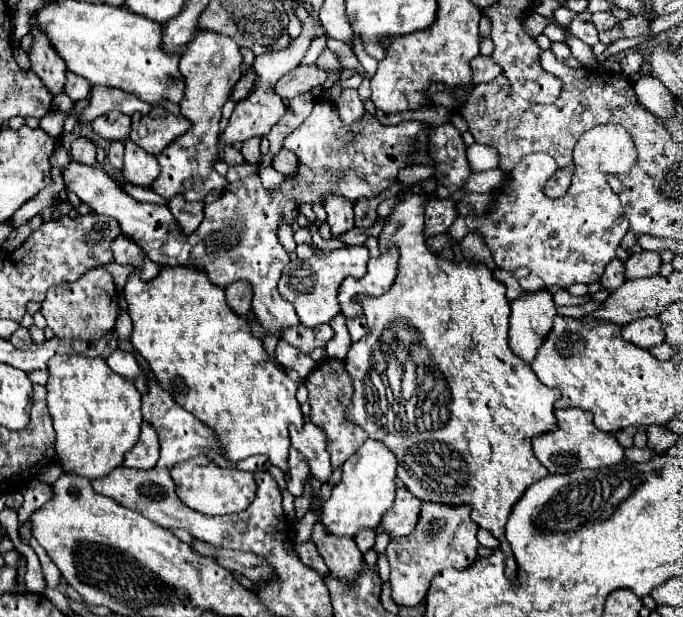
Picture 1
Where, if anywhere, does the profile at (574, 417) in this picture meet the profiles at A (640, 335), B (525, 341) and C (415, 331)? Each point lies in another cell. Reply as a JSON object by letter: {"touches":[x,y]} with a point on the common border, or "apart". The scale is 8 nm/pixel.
{"A":"apart","B":"apart","C":{"touches":[538,435]}}

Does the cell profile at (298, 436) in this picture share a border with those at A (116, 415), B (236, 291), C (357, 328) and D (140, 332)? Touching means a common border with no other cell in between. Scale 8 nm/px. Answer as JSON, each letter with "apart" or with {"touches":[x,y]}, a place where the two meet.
{"A":"apart","B":"apart","C":"apart","D":{"touches":[288,431]}}

